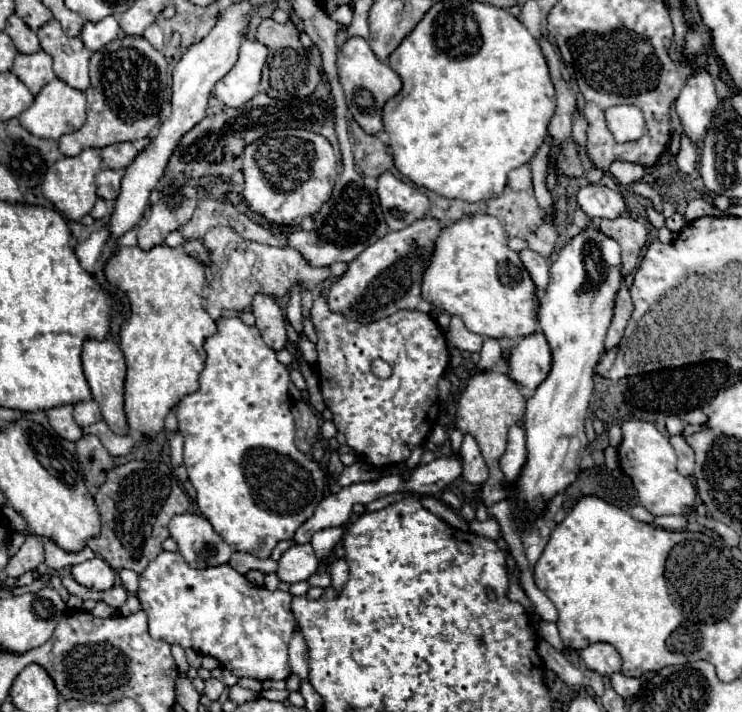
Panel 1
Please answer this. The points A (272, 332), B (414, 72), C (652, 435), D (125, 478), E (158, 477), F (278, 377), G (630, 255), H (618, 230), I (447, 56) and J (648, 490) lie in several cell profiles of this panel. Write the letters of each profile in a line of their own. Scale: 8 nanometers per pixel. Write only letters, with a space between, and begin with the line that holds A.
A
B I
C J
D E
F
G H

